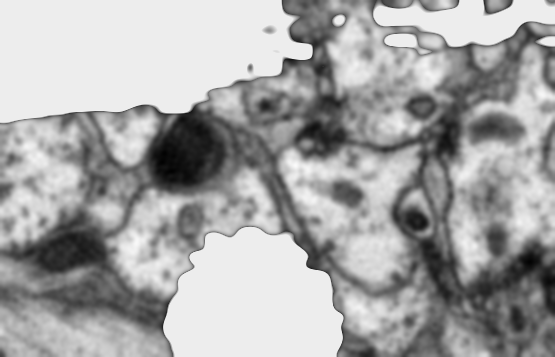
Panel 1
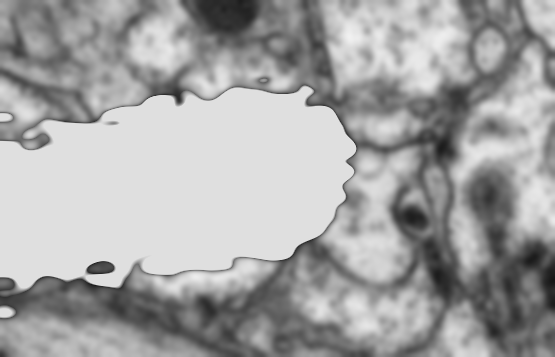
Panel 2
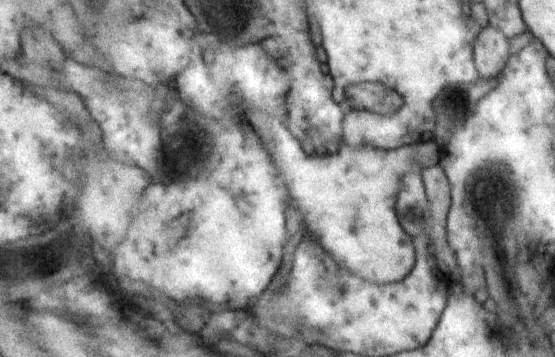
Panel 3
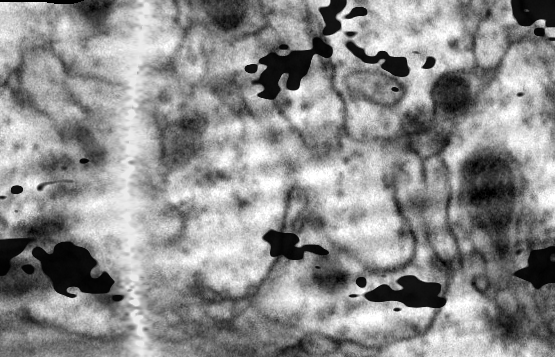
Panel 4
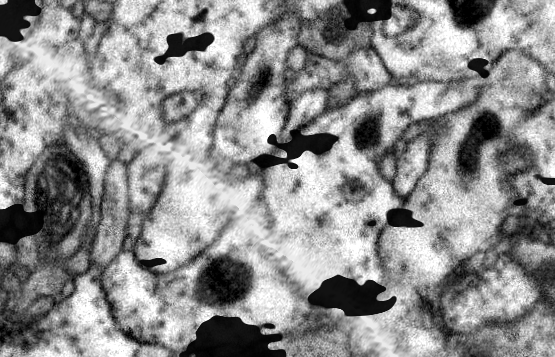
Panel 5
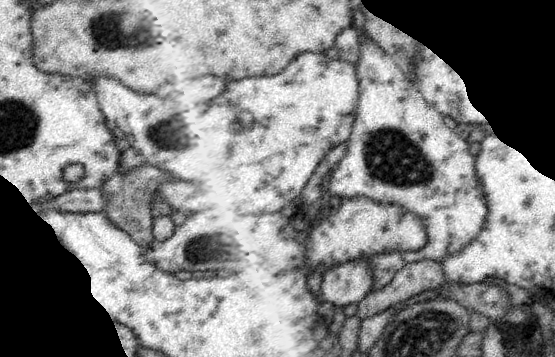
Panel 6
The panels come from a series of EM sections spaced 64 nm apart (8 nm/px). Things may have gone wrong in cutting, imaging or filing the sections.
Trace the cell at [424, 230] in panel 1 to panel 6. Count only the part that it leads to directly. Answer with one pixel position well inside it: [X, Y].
[349, 283]

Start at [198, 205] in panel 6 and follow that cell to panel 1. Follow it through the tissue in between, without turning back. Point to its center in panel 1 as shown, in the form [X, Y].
[347, 199]

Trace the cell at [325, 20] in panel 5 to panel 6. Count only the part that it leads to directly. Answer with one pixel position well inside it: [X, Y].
[129, 193]

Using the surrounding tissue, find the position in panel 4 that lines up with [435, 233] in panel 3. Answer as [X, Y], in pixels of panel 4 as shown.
[435, 222]

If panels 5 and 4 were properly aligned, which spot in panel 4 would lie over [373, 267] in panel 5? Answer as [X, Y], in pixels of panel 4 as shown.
[187, 250]

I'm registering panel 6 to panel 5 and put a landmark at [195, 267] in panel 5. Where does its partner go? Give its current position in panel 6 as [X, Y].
[399, 192]

